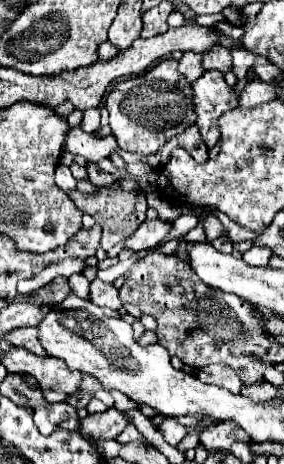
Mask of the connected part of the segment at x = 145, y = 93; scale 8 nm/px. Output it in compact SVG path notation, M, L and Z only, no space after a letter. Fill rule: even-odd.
M164 58L148 72L116 82L112 86L104 104L110 112L112 136L116 138L122 150L142 156L154 154L164 146L164 142L168 142L172 136L184 132L190 124L196 122L192 106L192 88L178 74L176 66L176 60Z

